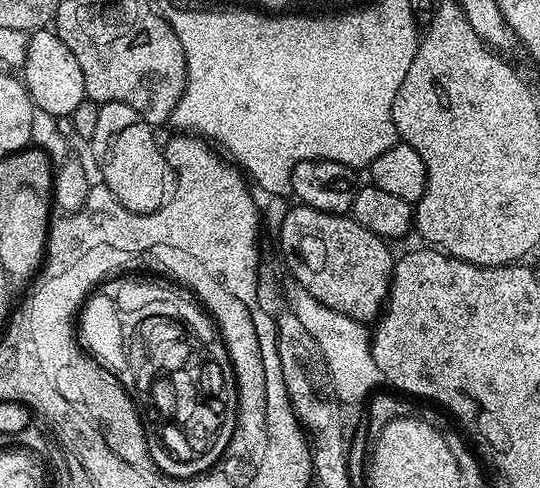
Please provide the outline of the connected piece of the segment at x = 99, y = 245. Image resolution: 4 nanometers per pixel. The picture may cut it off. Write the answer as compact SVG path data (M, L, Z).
M198 136L178 137L182 138L174 138L164 146L169 169L178 173L178 183L175 186L173 183L172 193L158 209L151 214L93 214L90 208L63 213L62 219L49 227L41 270L46 274L70 274L70 282L74 282L74 286L87 286L93 291L105 274L112 273L121 264L122 254L126 258L141 259L142 246L150 246L150 242L158 238L158 242L174 242L174 246L186 246L190 254L198 254L202 262L210 262L210 270L218 270L218 274L222 274L226 282L234 278L234 290L238 290L238 294L250 294L250 278L258 278L260 273L258 206L250 195L251 187L243 171L233 161L223 157L209 141Z

